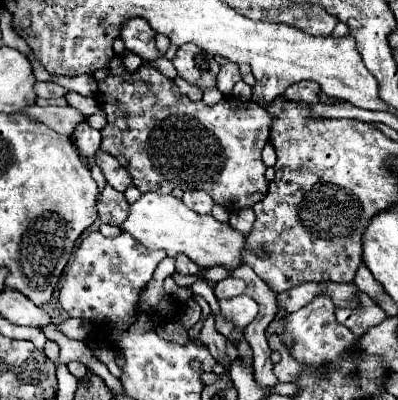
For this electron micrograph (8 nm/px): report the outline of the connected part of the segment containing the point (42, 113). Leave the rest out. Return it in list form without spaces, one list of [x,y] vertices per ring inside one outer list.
[[[30,105],[24,109],[30,117],[46,123],[50,129],[54,129],[60,135],[72,135],[74,127],[86,121],[86,115],[82,115],[78,109],[66,105],[66,107],[40,107]]]

